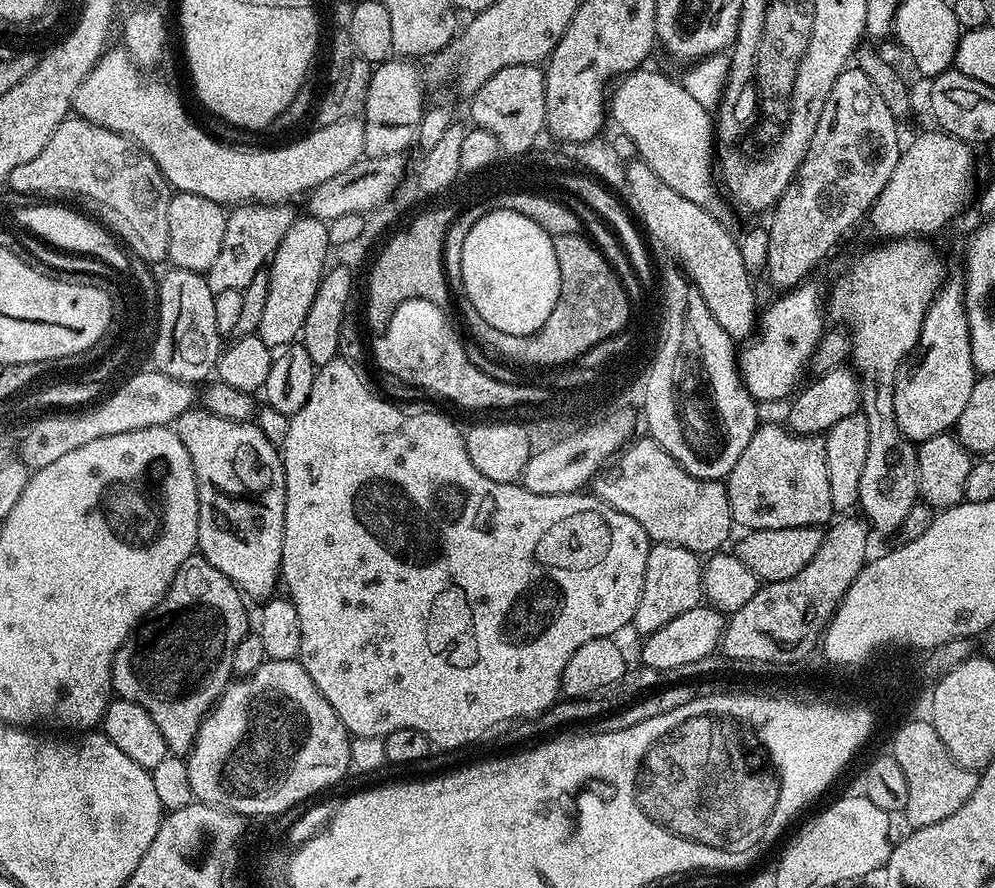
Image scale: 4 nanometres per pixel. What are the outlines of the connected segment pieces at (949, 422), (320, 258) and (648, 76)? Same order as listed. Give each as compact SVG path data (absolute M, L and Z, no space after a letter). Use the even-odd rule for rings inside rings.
M952 273L941 284L923 319L917 355L897 373L893 385L895 420L908 440L915 444L955 427L978 379L970 352L969 323L964 306L964 278ZM918 358L918 359L917 359Z
M307 214L297 215L296 221L286 230L278 250L272 255L267 265L268 289L266 307L262 310L259 336L266 346L279 350L286 344L293 343L304 329L306 314L310 314L310 302L318 294L320 279L324 277L330 245L328 226L325 221Z
M641 66L635 72L619 77L616 89L610 92L610 120L624 131L624 136L636 147L635 155L648 164L650 170L666 184L682 194L683 198L705 206L711 205L716 196L712 185L714 176L714 120L709 109L695 100L683 83L671 80L649 66Z

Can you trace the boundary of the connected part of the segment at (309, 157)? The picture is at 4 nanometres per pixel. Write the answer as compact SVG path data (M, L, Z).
M109 47L101 56L98 63L90 70L90 74L81 82L76 91L76 95L72 98L72 107L75 115L81 120L89 120L92 124L97 124L103 128L114 130L118 134L122 134L126 138L135 140L136 145L146 154L150 154L150 158L154 158L154 162L158 166L158 170L162 170L162 174L168 179L169 185L176 192L185 192L186 194L198 194L202 198L210 198L210 202L218 202L225 206L235 206L238 204L282 204L291 201L291 196L307 194L312 191L314 186L318 186L322 182L326 182L326 178L334 178L334 174L342 174L342 170L350 170L352 164L357 164L364 156L364 122L363 119L351 116L350 118L342 118L342 122L330 122L330 126L322 126L321 128L313 127L312 132L305 134L301 140L296 140L293 144L288 144L285 148L235 148L232 144L223 144L220 140L215 140L212 136L207 136L190 117L184 113L184 108L180 105L180 100L163 84L160 80L151 80L149 73L145 69L139 67L130 57L123 47Z

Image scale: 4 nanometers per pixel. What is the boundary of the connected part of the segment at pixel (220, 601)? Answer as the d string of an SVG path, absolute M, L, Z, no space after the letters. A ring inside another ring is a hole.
M193 554L178 566L178 574L174 574L174 582L170 582L162 602L140 621L136 631L116 652L112 663L113 693L121 700L138 702L146 714L158 722L158 730L162 730L162 738L166 738L166 746L173 757L187 757L200 723L233 679L234 650L250 632L244 603L246 600L240 589L222 574L222 570L214 570L203 556Z

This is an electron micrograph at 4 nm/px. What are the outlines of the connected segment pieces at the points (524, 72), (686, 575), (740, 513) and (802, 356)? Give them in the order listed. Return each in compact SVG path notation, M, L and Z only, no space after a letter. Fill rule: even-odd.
M519 64L506 66L490 78L490 82L482 82L477 92L471 93L472 121L471 123L482 130L490 130L494 138L498 138L501 153L508 158L520 158L536 144L536 139L546 128L546 86L544 85L544 68L535 64Z
M653 543L646 558L646 578L642 582L642 598L638 598L638 610L634 610L631 627L636 628L637 637L643 638L662 630L666 622L686 614L686 610L701 607L703 589L702 560L686 546Z
M761 423L726 477L733 525L744 530L819 528L833 519L824 436L797 436L787 427Z
M805 282L777 295L780 297L765 312L763 309L758 320L758 331L751 337L750 343L744 346L749 348L739 349L740 377L744 379L744 385L752 399L757 402L787 401L797 391L801 383L800 375L804 368L806 372L816 347L824 339L826 296L823 291L820 293L818 285L812 283Z

